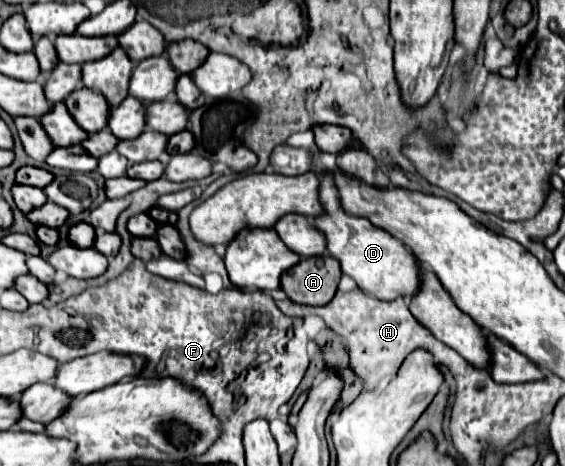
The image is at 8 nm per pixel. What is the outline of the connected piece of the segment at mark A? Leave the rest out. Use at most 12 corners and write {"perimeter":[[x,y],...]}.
{"perimeter":[[306,257],[282,275],[296,303],[326,305],[336,293],[340,263]]}

